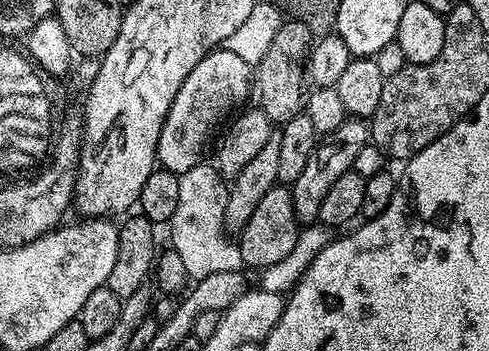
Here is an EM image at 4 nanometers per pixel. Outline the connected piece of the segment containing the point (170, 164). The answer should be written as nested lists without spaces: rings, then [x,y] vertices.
[[[216,49],[197,61],[193,73],[185,77],[185,85],[177,89],[177,97],[173,97],[173,105],[165,117],[165,125],[159,138],[158,166],[162,170],[176,173],[194,166],[197,163],[195,155],[202,153],[207,138],[218,129],[219,122],[223,118],[226,120],[234,116],[246,104],[243,102],[250,100],[252,95],[253,67],[252,64],[241,61],[241,57]]]

